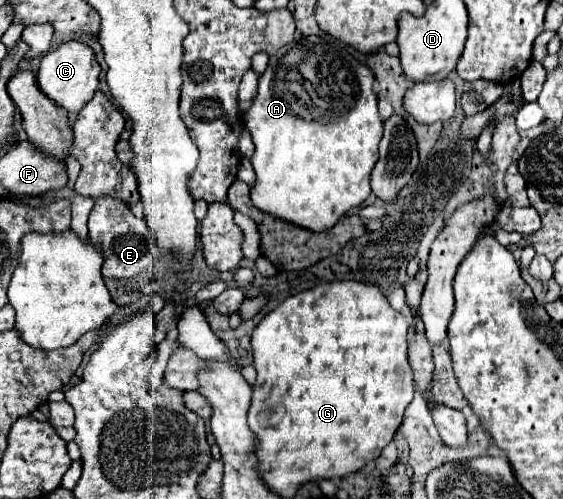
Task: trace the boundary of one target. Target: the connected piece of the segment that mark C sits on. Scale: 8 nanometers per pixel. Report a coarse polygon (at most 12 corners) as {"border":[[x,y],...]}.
{"border":[[68,41],[42,57],[50,99],[78,113],[96,93],[94,51]]}

